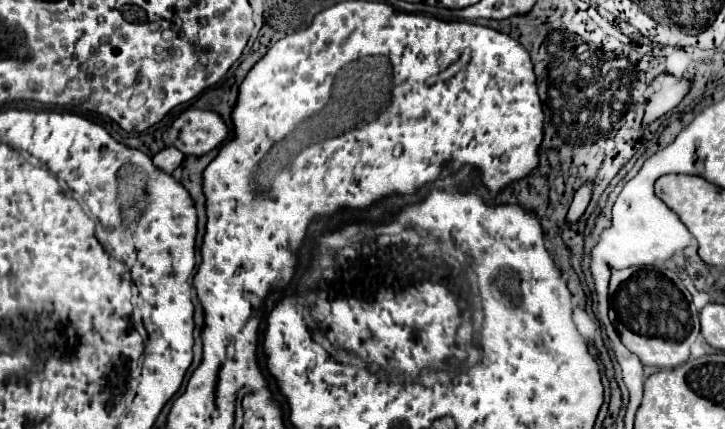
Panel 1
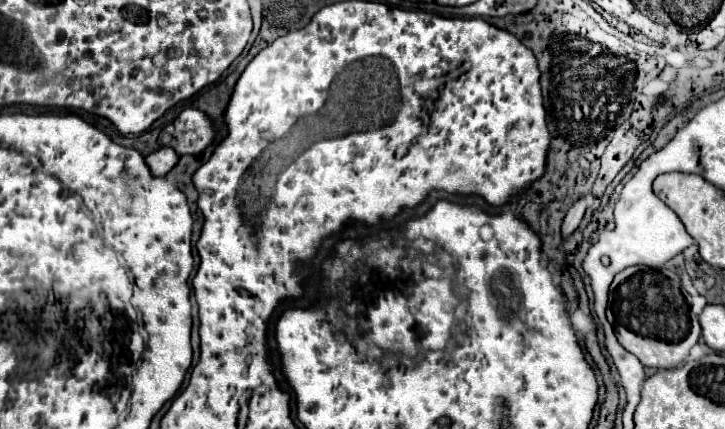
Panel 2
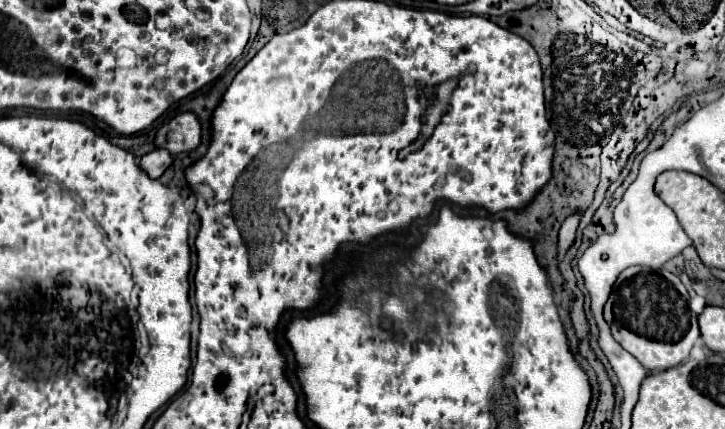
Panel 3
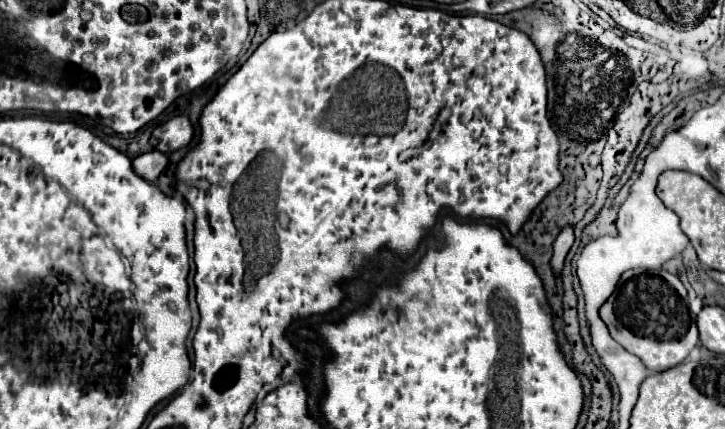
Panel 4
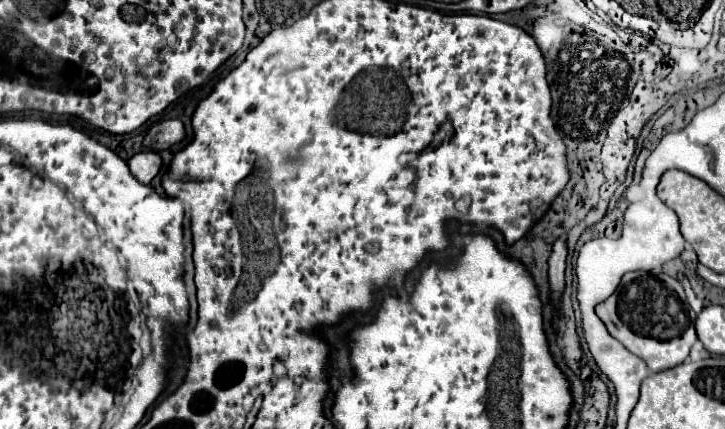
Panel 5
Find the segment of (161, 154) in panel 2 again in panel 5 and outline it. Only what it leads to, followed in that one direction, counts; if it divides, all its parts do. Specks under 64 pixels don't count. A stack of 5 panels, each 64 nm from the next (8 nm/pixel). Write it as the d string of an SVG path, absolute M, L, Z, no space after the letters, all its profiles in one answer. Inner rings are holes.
M142 152L142 154L136 154L134 158L130 158L128 166L130 166L130 172L138 180L144 180L144 184L150 184L150 180L162 168L162 158L156 152Z

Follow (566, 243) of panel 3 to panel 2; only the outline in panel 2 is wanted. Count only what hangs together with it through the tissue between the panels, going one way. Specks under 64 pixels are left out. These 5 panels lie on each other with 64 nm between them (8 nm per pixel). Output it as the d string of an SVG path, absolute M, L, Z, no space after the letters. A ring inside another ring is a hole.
M580 198L576 204L572 204L572 208L568 210L568 214L566 214L566 218L564 218L562 236L570 236L570 234L578 228L578 224L580 224L584 212L586 212L586 198Z

